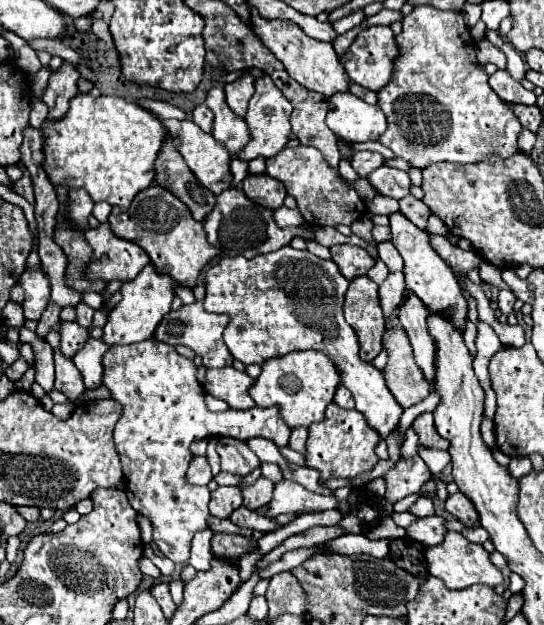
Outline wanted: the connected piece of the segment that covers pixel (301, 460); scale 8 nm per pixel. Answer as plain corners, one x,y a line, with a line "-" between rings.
285,446
285,448
281,448
281,454
285,456
285,460
287,460
287,462
297,464
297,466
305,466
305,456
303,456
301,452
295,452
293,448

